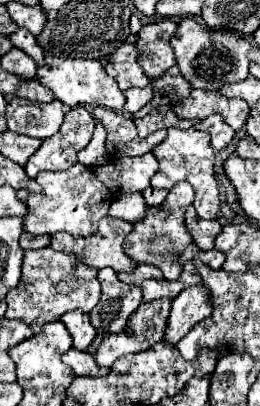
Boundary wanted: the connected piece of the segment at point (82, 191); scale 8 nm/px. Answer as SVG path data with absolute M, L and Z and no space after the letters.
M73 164L63 172L41 172L35 182L43 188L41 194L17 190L17 196L29 208L29 214L25 216L25 230L29 234L69 232L71 236L91 236L91 232L97 228L97 222L107 216L107 208L113 202L111 192L99 184L91 168L83 164Z

